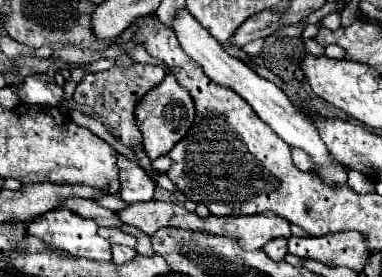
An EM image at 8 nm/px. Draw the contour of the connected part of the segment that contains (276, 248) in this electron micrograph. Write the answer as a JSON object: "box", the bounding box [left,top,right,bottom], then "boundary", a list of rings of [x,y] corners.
{"box":[263,238,287,260],"boundary":[[[277,238],[275,242],[269,242],[267,246],[263,246],[265,254],[271,254],[273,260],[283,260],[287,254],[287,240],[285,238]]]}

